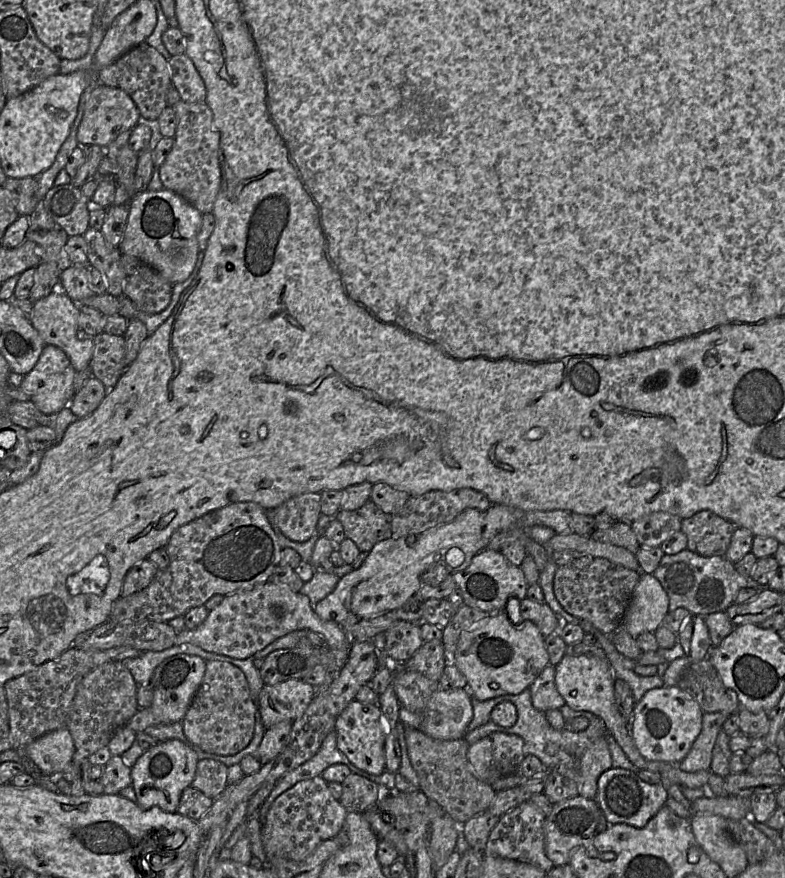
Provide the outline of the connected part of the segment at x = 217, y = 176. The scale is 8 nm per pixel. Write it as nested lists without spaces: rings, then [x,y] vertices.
[[[180,100],[171,107],[177,115],[178,125],[173,137],[174,145],[158,169],[160,180],[165,189],[183,197],[202,214],[212,213],[221,187],[220,133],[213,113],[206,102],[187,103]]]

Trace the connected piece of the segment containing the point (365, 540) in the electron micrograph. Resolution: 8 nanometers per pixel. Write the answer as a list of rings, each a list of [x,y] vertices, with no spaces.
[[[371,500],[356,510],[341,509],[334,516],[342,524],[345,537],[355,543],[359,552],[365,553],[369,553],[377,543],[392,537],[392,517]]]

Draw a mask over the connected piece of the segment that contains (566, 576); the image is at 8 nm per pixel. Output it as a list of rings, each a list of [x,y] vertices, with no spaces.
[[[582,555],[557,568],[554,594],[568,614],[589,623],[601,633],[610,635],[621,628],[641,574],[644,573],[630,570],[605,558]]]

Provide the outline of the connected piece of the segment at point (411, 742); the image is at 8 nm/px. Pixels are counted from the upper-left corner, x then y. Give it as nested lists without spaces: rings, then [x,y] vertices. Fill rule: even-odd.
[[[410,726],[405,727],[405,739],[410,761],[420,781],[419,789],[435,800],[455,821],[466,822],[488,809],[496,791],[491,784],[472,773],[467,758],[469,744],[464,738],[433,739],[420,729]]]

